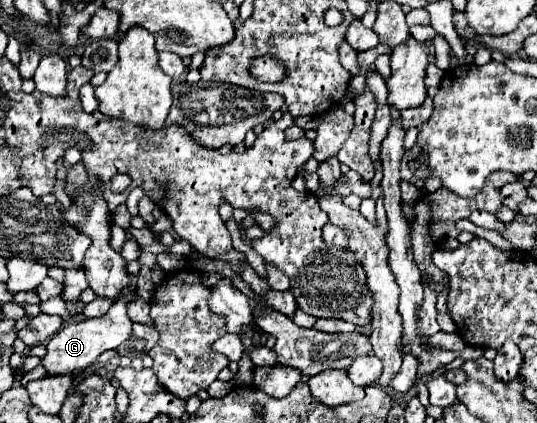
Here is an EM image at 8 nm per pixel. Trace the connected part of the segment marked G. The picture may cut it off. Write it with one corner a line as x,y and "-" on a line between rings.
134,292
118,298
112,308
100,318
86,318
78,324
68,324
60,332
56,332
46,344
46,356
42,356
42,366
48,370
48,374
72,374
74,370
84,370
94,364
102,352
118,348
132,334
132,320
126,314
126,302
130,302
132,296

